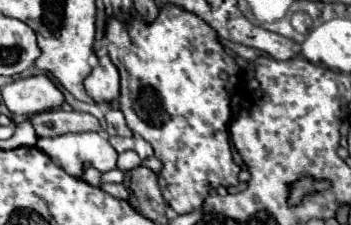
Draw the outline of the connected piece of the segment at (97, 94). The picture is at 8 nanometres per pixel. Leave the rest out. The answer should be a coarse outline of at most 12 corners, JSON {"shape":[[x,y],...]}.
{"shape":[[110,57],[86,77],[86,93],[98,105],[118,99],[120,77]]}

